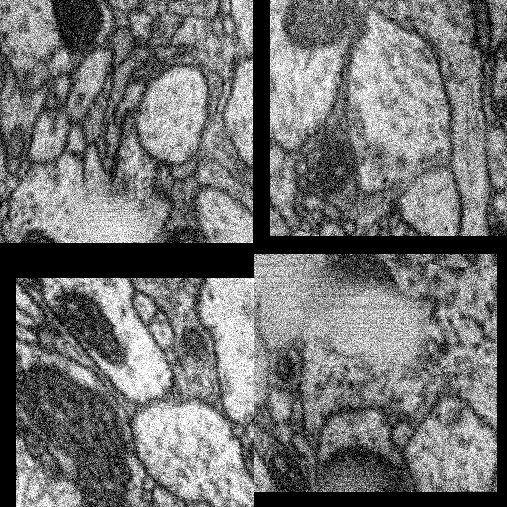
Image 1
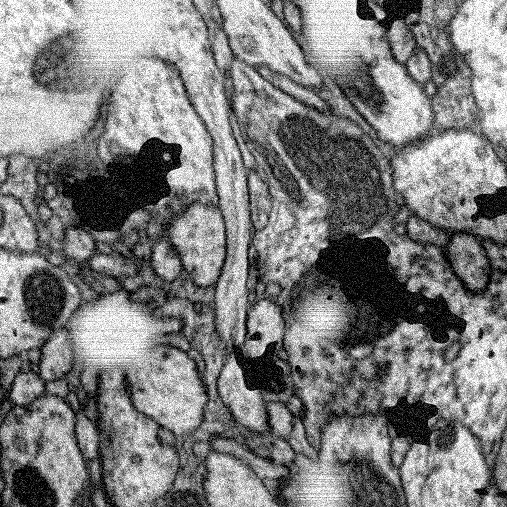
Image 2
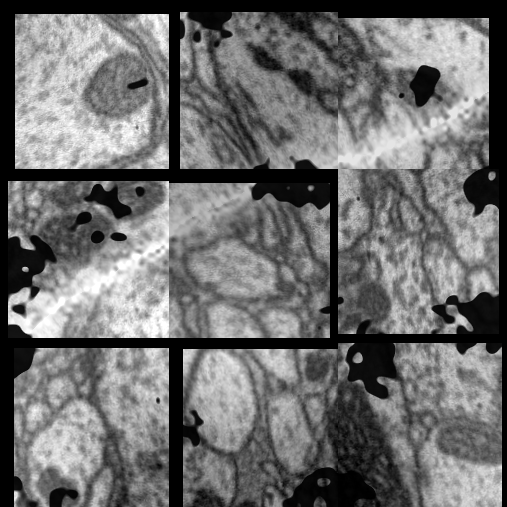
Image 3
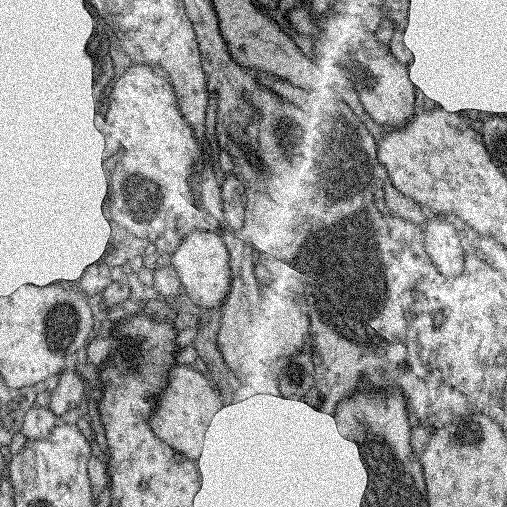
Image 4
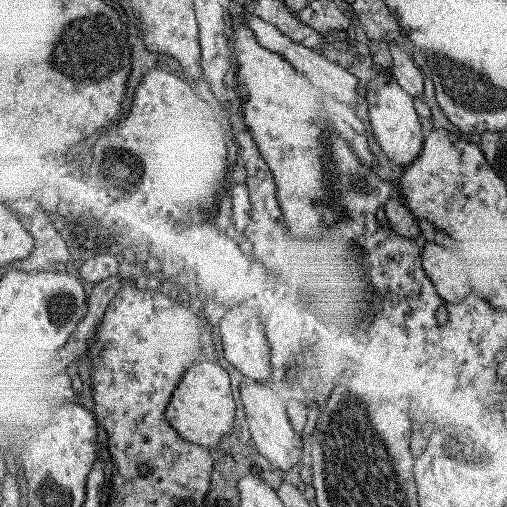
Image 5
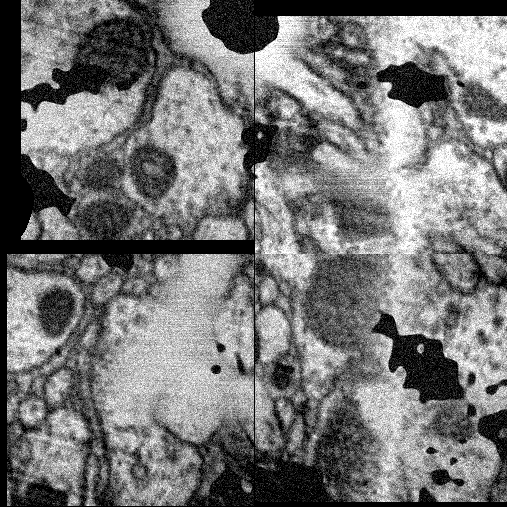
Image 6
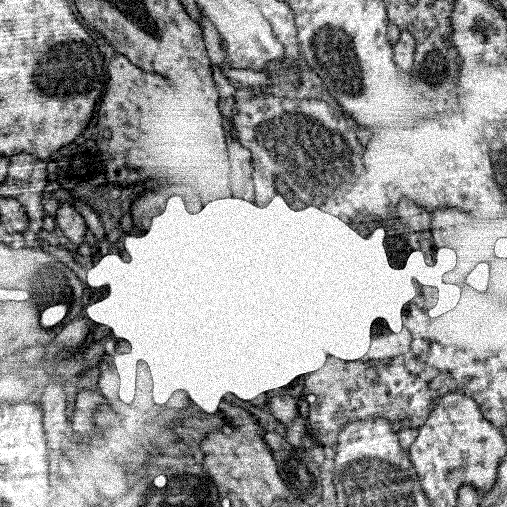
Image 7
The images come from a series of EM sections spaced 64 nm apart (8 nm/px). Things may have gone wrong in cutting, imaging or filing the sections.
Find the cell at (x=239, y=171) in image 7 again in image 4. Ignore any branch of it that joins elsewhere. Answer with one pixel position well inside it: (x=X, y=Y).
(x=234, y=193)

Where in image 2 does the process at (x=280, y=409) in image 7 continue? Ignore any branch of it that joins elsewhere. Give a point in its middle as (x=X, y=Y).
(x=281, y=419)

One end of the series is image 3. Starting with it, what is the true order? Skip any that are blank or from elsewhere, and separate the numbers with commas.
3, 5, 6, 4, 2, 1, 7

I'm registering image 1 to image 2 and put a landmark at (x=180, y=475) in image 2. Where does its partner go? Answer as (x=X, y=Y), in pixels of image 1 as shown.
(x=181, y=214)

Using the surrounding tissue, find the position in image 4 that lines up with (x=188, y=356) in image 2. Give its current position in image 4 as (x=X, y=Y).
(x=194, y=371)

